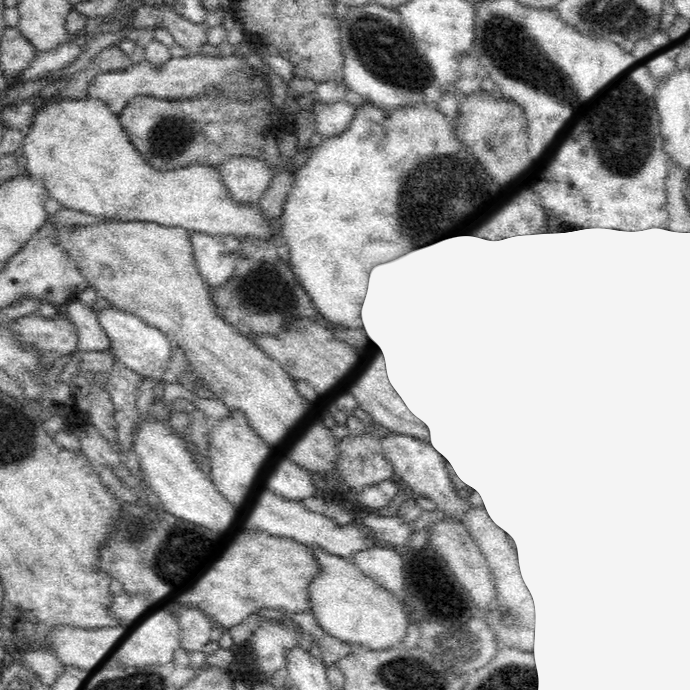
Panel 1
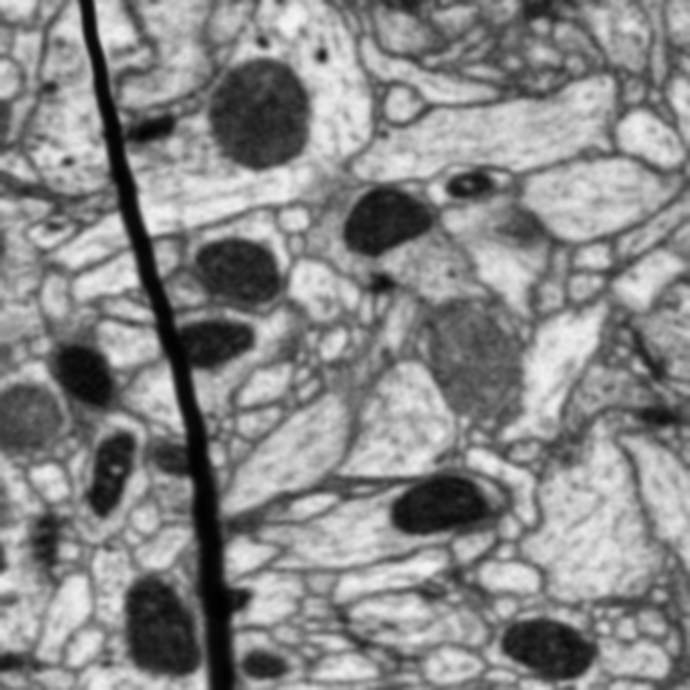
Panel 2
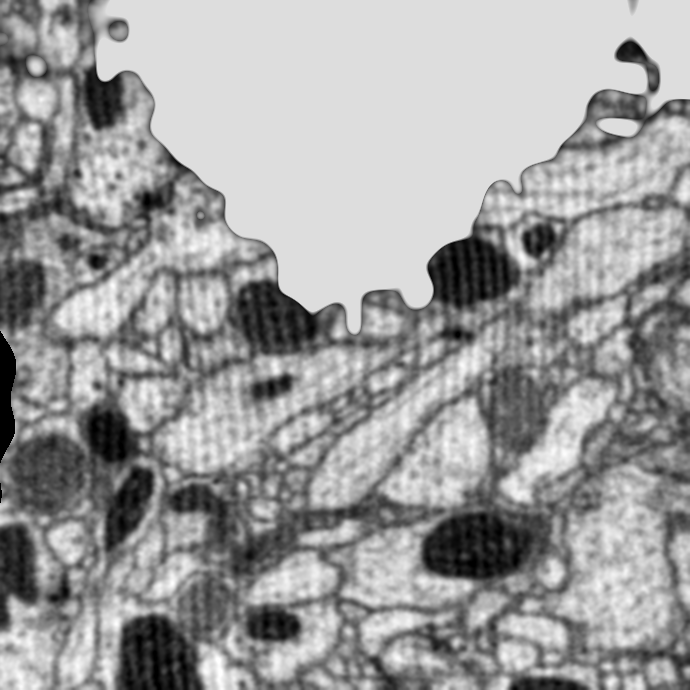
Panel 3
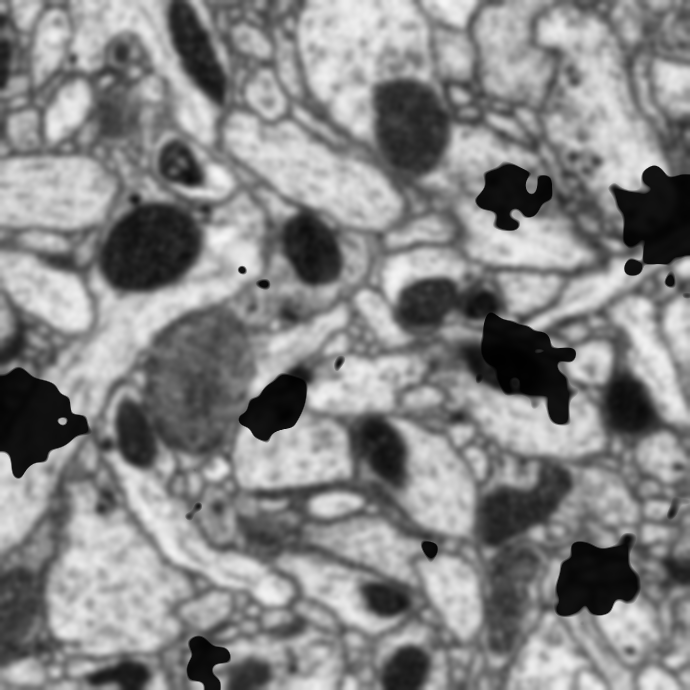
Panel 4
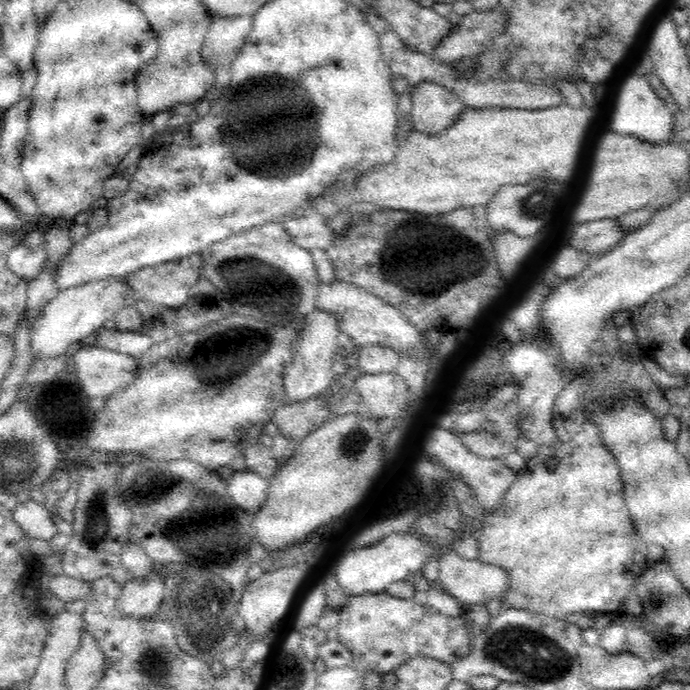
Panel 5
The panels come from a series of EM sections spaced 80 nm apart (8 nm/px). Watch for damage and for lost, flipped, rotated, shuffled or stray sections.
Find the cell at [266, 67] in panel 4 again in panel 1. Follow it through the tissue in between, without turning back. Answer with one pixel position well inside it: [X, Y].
[244, 179]

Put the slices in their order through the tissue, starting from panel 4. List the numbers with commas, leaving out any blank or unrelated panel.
4, 5, 2, 3, 1

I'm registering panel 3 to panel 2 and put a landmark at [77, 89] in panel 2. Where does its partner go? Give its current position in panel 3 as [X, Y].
[113, 120]

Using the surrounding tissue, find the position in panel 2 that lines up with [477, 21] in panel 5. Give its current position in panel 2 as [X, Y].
[439, 28]

